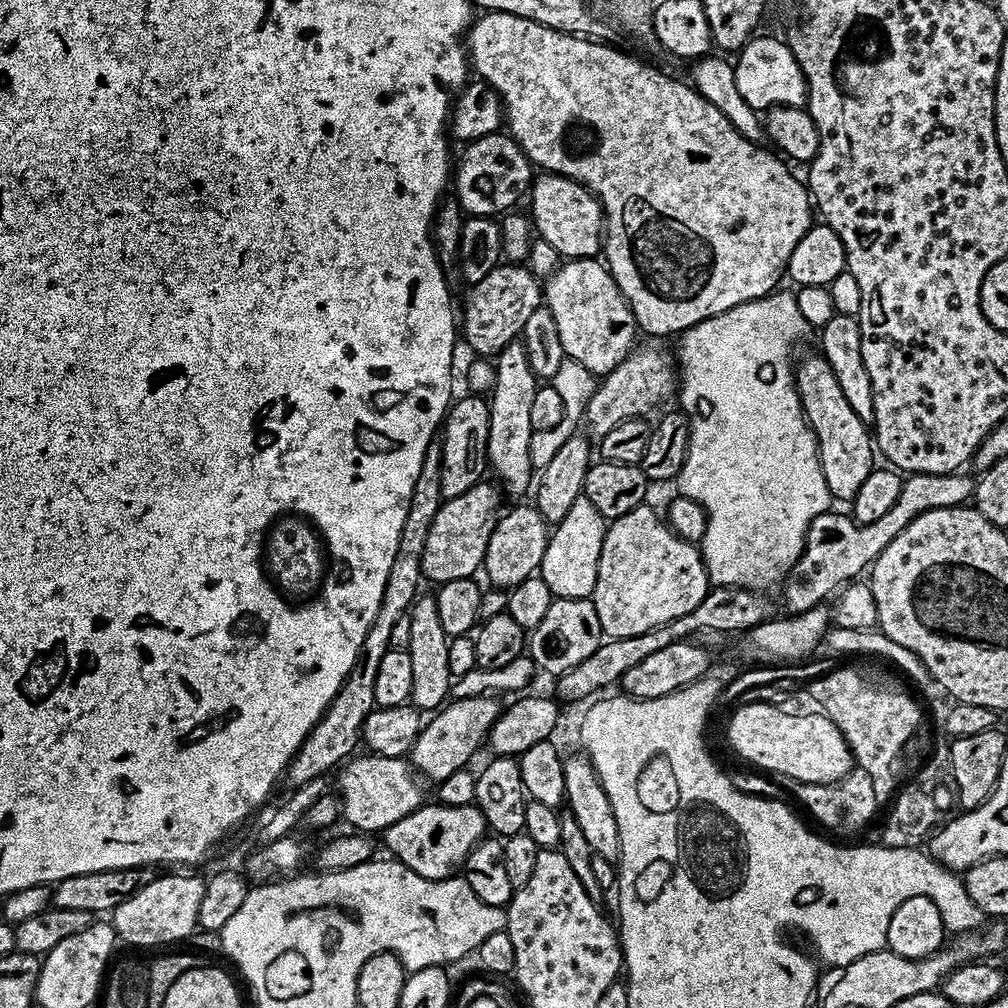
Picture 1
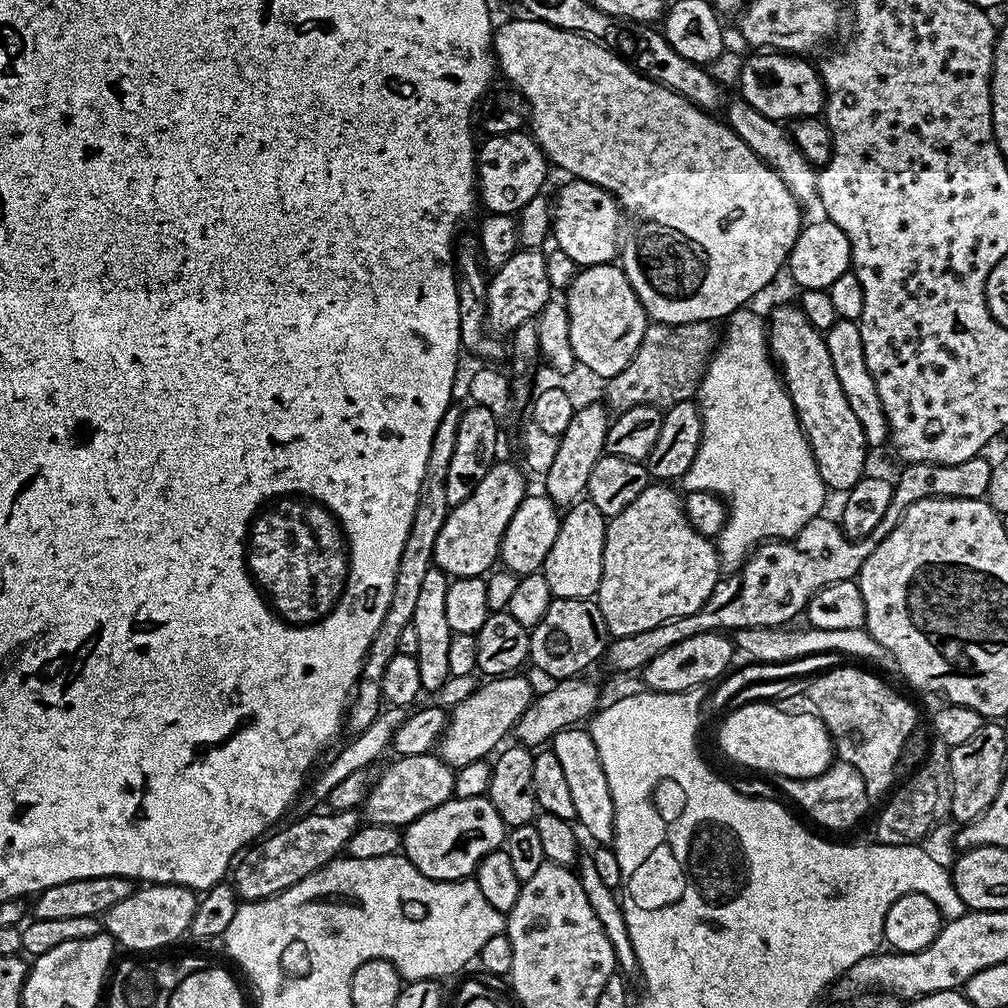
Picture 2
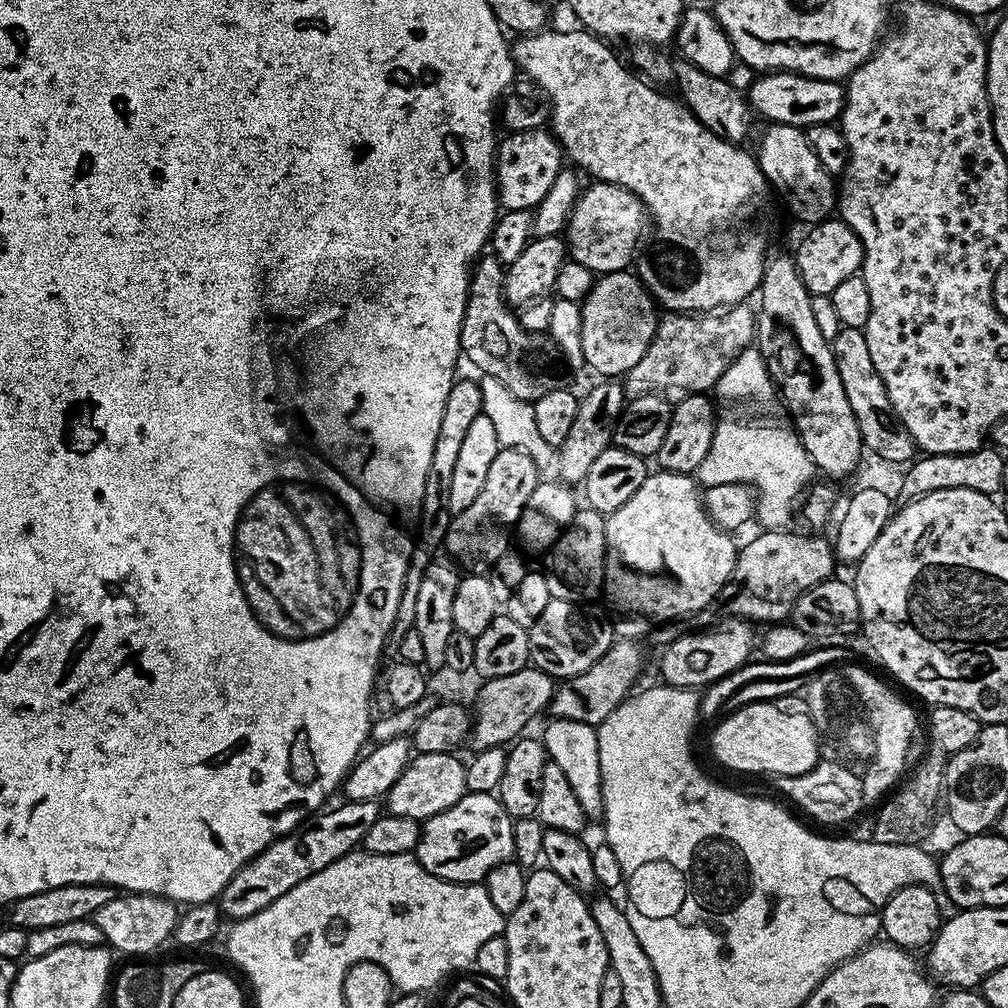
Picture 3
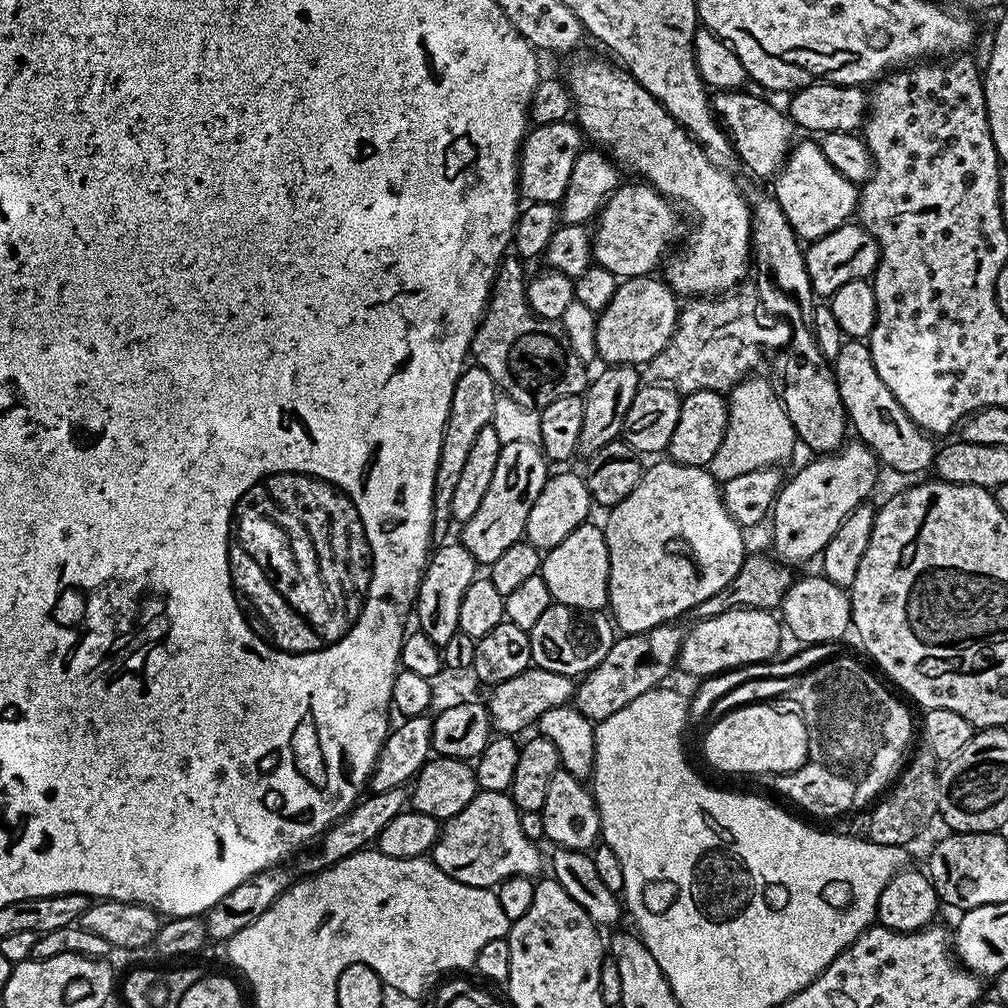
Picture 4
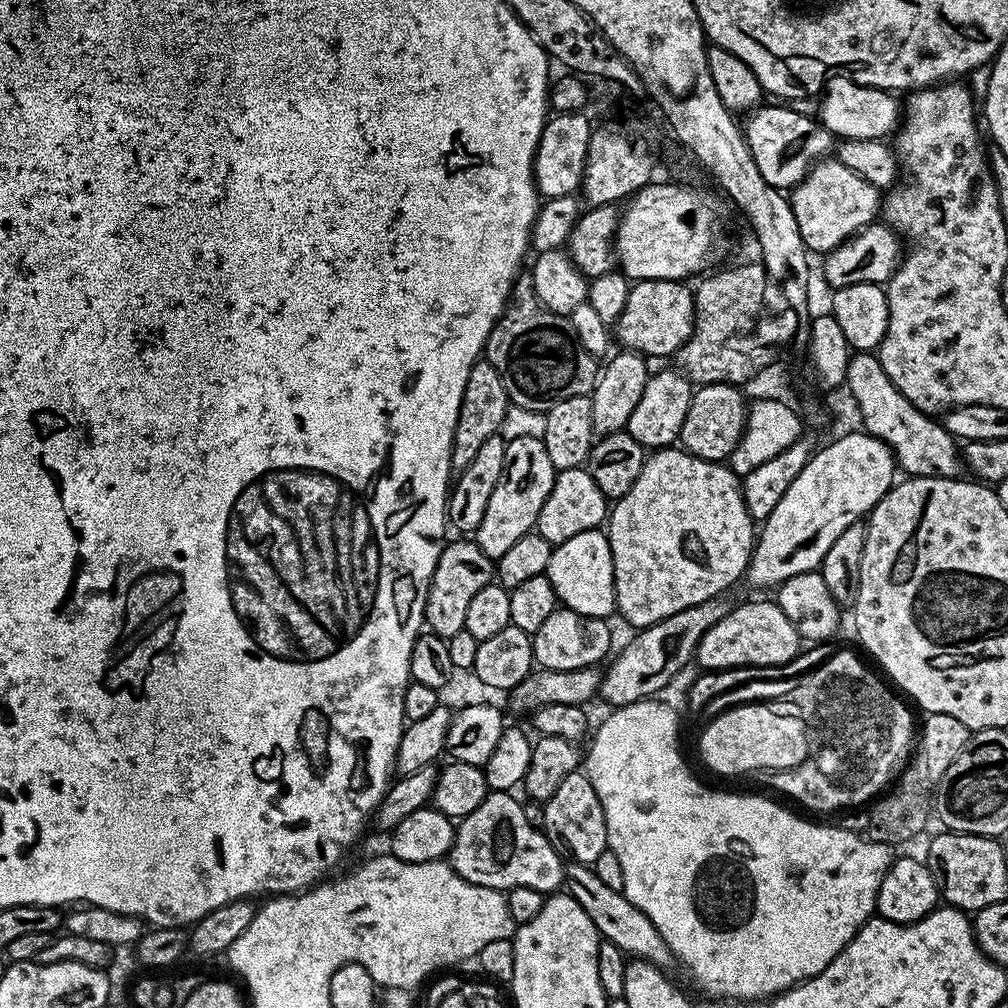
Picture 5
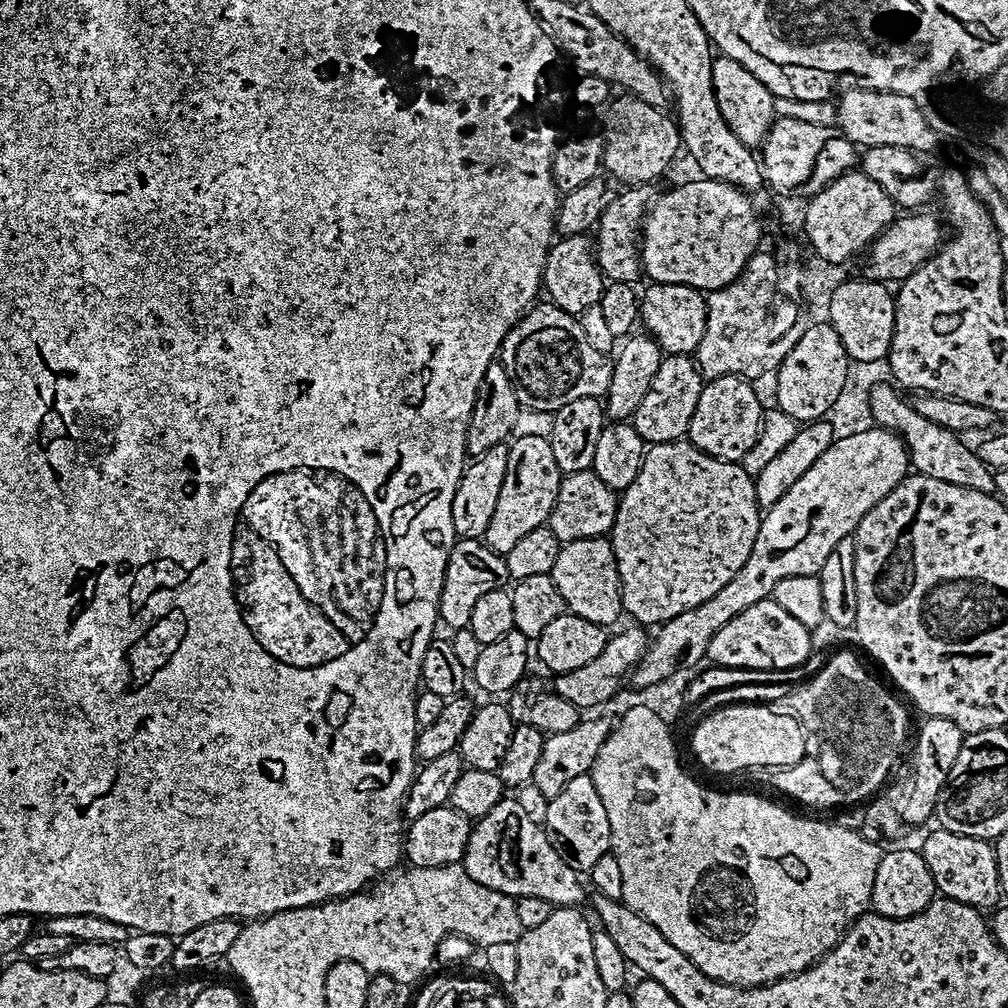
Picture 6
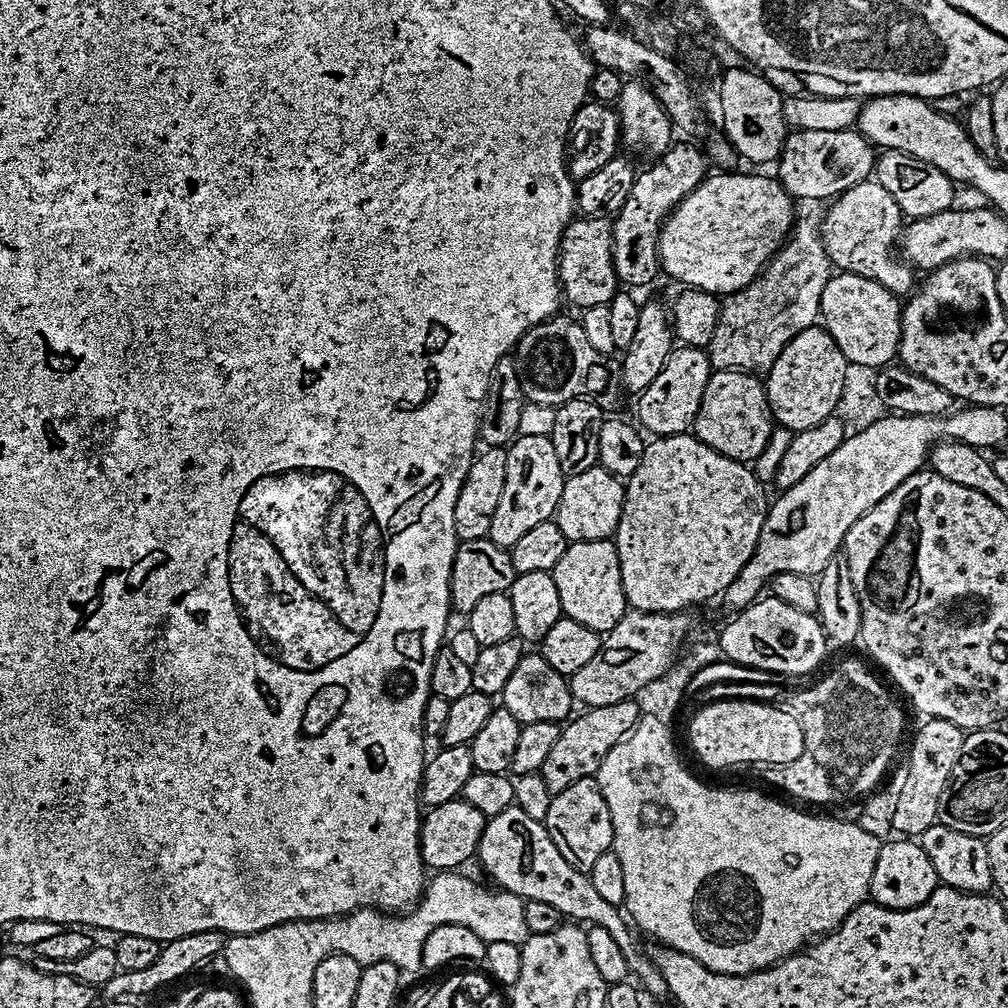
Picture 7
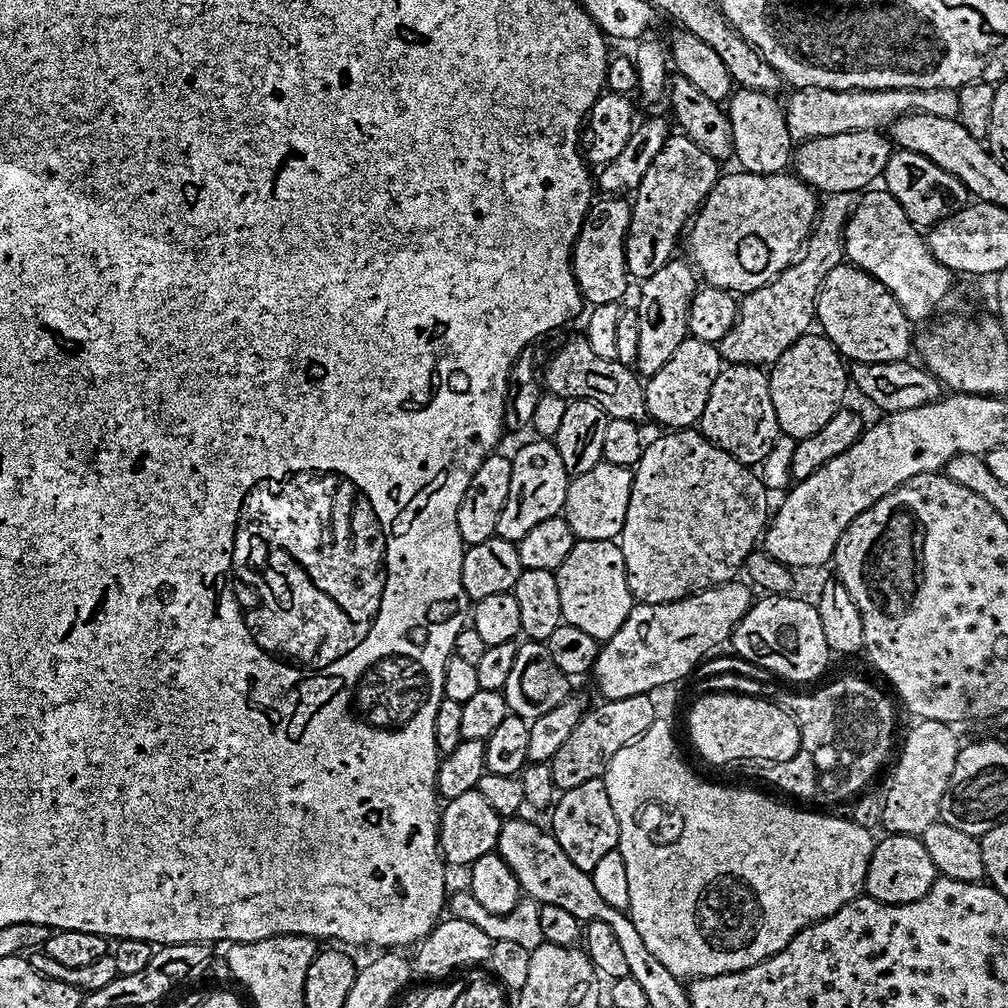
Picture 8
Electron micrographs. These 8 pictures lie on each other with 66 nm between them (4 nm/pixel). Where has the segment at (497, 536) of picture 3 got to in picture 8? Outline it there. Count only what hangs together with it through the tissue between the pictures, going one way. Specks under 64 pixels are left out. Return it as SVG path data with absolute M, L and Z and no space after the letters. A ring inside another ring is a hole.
M533 439L510 456L510 494L506 494L506 506L502 506L502 514L498 514L496 527L496 535L503 540L521 540L538 522L559 516L564 510L570 477L566 466L562 466L562 454L558 454L551 439Z

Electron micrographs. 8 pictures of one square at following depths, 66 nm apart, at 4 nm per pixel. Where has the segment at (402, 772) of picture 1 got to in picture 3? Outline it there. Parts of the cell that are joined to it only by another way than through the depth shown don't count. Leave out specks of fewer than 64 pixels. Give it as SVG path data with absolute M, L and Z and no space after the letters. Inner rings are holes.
M421 752L413 755L404 767L404 772L388 791L387 811L394 816L405 816L423 822L454 806L468 792L466 764L458 757L459 755L450 752Z

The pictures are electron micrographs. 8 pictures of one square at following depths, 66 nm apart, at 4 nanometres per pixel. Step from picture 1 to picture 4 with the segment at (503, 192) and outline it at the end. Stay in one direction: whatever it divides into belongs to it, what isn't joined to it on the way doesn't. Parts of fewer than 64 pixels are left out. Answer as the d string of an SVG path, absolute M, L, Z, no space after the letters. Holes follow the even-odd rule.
M571 119L550 122L549 125L537 124L525 135L520 145L518 157L518 192L525 201L533 204L559 205L561 197L566 194L566 182L570 182L570 170L574 170L574 162L582 151L582 133Z

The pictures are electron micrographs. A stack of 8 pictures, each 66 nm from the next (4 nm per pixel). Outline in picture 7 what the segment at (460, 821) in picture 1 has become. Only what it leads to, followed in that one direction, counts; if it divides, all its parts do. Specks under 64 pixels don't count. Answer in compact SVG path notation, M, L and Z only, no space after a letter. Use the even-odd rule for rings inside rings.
M515 804L507 807L501 814L491 816L485 821L476 858L477 861L480 860L485 872L497 883L495 885L503 891L518 894L525 901L547 902L559 910L561 915L573 921L588 920L591 925L600 925L609 931L614 942L621 947L622 954L625 954L629 971L641 984L643 991L647 995L667 995L665 978L654 966L651 957L646 952L640 952L625 915L617 905L599 897L598 890L589 881L587 873L580 872L566 862L566 858L562 857L558 846L555 846L554 840L550 838L543 821L527 817Z

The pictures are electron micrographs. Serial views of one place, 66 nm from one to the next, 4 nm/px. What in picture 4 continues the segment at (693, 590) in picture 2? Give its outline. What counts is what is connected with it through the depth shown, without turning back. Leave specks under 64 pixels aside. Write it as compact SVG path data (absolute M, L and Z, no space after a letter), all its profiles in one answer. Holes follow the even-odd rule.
M667 458L660 459L657 464L652 464L649 468L647 465L643 469L638 486L634 486L634 490L630 490L630 494L626 494L626 498L622 498L622 502L618 502L611 508L607 513L608 521L603 521L602 524L606 546L608 547L608 557L610 558L608 608L610 609L610 616L614 621L615 627L624 634L649 632L652 628L657 628L659 624L675 621L677 619L675 616L680 616L683 612L691 613L702 602L706 602L712 596L717 596L736 577L746 555L746 549L744 549L745 533L726 510L721 485L711 471L707 467L682 466Z

